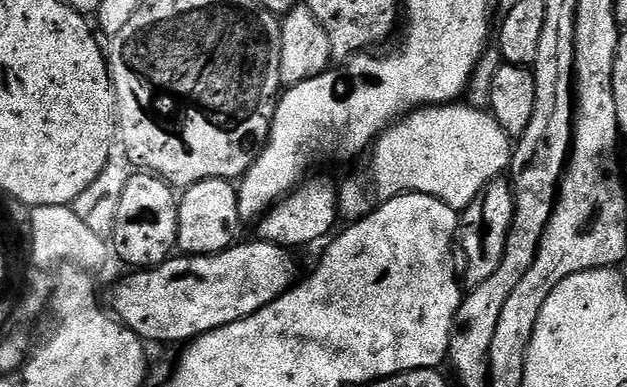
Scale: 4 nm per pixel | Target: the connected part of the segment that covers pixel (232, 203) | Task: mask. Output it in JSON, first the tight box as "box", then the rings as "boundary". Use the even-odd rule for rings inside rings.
{"box":[177,179,243,257],"boundary":[[[207,179],[189,186],[180,194],[177,207],[177,249],[182,254],[209,257],[234,245],[238,240],[237,232],[243,228],[237,191],[238,186],[233,181]]]}

